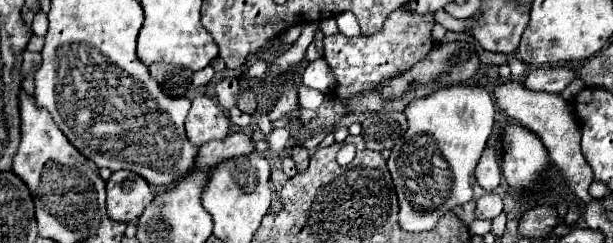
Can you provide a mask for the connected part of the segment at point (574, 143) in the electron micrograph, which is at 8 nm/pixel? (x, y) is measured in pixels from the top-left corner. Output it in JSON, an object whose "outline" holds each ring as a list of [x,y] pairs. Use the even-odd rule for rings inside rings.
{"outline":[[[520,82],[500,84],[494,90],[494,100],[496,100],[498,108],[504,110],[510,118],[514,118],[522,126],[526,126],[528,130],[538,134],[538,138],[544,142],[544,146],[548,150],[548,156],[562,170],[562,174],[564,174],[570,190],[574,192],[574,196],[578,200],[582,200],[584,204],[588,204],[592,200],[588,189],[594,181],[594,174],[592,168],[586,162],[582,150],[580,150],[580,128],[574,120],[572,106],[560,94],[530,92],[530,90],[524,90],[524,86]]]}

